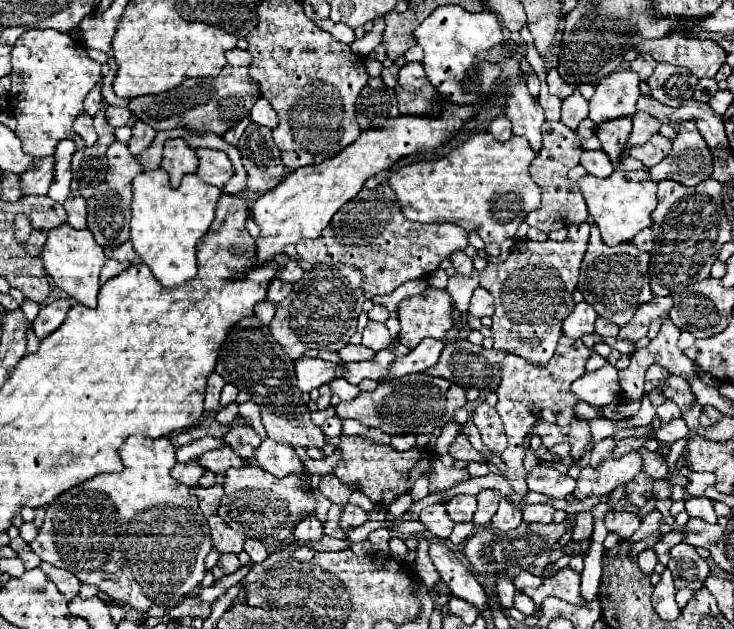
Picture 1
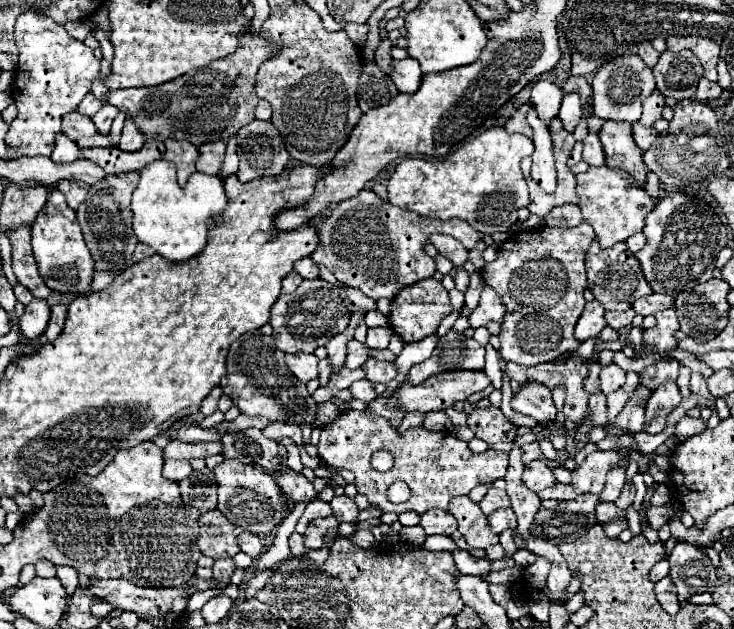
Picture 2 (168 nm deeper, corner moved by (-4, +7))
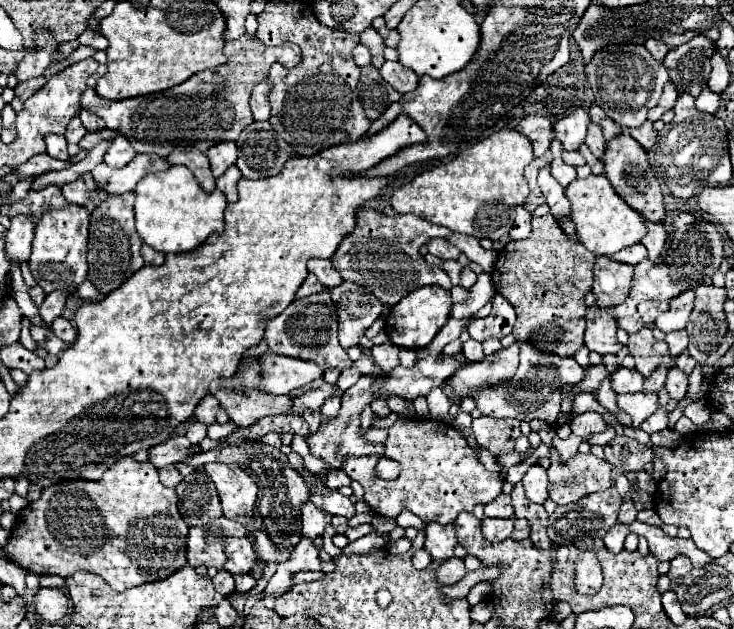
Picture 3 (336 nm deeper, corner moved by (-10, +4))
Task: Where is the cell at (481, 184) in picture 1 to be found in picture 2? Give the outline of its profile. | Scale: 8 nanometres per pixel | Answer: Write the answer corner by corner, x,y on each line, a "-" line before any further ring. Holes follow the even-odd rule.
492,127
470,141
470,145
464,145
462,151
458,149
450,153
444,161
404,159
388,179
388,199
390,203
422,217
464,219
484,235
510,231
518,221
518,209
530,205
530,193
520,161
532,153
534,143
530,137
510,135
502,127
-
428,185
432,185
432,191

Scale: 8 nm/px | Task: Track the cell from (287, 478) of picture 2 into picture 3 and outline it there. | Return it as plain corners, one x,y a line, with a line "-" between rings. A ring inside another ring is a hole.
306,502
306,506
302,506
302,534
306,538
310,538
312,542
324,534
330,520
332,520
332,516
318,510
312,502

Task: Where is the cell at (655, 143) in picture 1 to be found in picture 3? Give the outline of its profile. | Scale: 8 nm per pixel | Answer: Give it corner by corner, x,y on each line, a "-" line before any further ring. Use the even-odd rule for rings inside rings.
644,122
642,126
630,128
628,132
644,150
650,150
654,146
654,142
656,142
656,130
652,128
652,122

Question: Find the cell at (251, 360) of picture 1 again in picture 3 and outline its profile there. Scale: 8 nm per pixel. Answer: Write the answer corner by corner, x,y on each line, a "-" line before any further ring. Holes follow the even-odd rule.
246,358
246,362
242,362
242,368
234,374
234,378
210,384
210,394
216,396
216,400
230,414
230,420
236,426
250,426
254,420
260,420
270,414
288,414
292,406
290,396
270,396
258,390
258,360
256,358

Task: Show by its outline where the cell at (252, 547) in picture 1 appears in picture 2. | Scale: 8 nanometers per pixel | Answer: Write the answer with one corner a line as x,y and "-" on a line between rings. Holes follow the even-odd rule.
242,533
242,535
240,535
240,549
242,549
244,553
248,553
252,559
256,559
256,557
262,553
260,537
258,537
258,535
252,535
252,533

